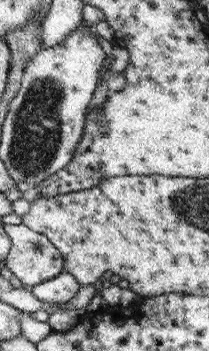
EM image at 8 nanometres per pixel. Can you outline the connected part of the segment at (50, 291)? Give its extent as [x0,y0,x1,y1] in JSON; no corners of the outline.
[30,272,81,304]

